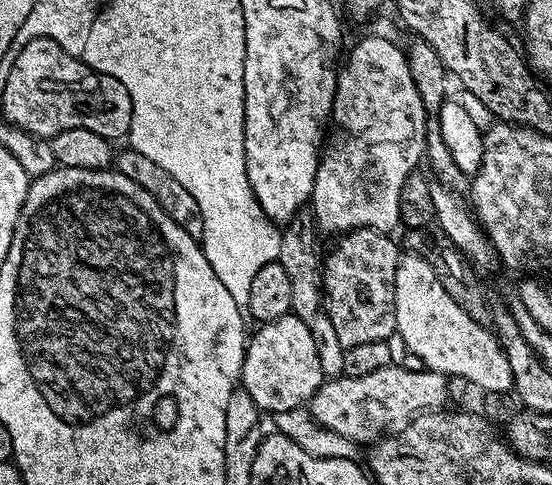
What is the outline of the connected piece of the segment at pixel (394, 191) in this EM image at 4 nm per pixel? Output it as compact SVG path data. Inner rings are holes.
M370 35L364 41L359 41L351 49L351 54L342 62L341 68L337 73L335 83L335 98L331 108L331 121L339 130L335 133L335 138L330 138L329 143L324 144L321 160L317 167L317 179L311 192L310 208L315 214L315 224L319 226L324 234L335 233L342 235L350 233L352 229L376 229L379 233L390 234L391 228L399 225L399 208L401 207L401 187L405 184L405 179L409 179L411 173L420 168L421 162L425 157L425 146L427 143L427 127L429 124L429 111L421 103L421 95L413 83L413 77L409 75L407 66L407 55L402 48L398 49L395 41L390 41L378 35Z

